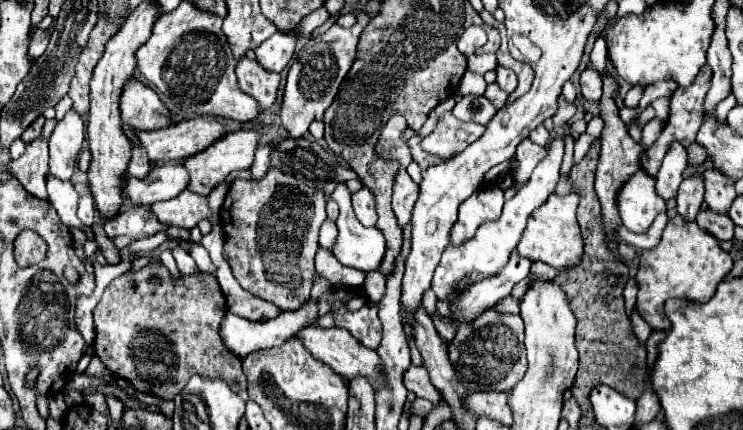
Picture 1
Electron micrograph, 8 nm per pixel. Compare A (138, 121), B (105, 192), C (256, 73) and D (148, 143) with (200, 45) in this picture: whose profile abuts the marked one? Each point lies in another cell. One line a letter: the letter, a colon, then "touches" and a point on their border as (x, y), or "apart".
A: touches (153, 87)
B: touches (143, 43)
C: touches (242, 90)
D: touches (208, 117)

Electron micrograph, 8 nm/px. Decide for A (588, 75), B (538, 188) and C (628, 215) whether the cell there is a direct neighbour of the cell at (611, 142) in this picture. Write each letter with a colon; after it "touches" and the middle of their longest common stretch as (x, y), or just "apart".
A: touches (602, 89)
B: apart
C: touches (617, 193)

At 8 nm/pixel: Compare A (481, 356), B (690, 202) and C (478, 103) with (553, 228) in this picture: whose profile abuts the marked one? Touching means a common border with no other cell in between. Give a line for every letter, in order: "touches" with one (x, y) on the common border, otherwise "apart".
A: apart
B: apart
C: apart

